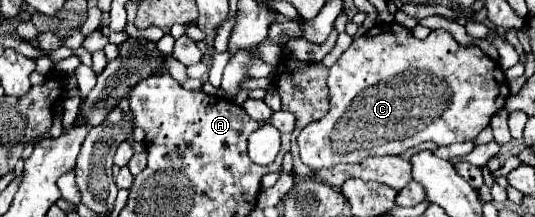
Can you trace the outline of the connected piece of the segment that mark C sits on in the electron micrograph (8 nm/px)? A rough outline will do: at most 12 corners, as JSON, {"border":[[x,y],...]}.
{"border":[[398,23],[330,67],[310,169],[476,139],[510,95],[478,45]]}

